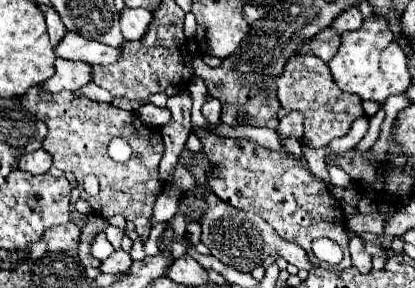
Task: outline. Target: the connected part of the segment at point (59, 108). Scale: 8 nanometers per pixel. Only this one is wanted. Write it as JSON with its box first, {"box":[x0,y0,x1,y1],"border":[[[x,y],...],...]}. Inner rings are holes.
{"box":[21,86,165,242],"border":[[[33,86],[21,98],[21,104],[47,124],[49,134],[43,142],[43,150],[53,156],[53,166],[63,172],[73,172],[79,188],[85,174],[95,174],[101,184],[99,194],[85,196],[85,190],[81,190],[81,198],[87,200],[91,210],[103,218],[121,214],[125,220],[131,220],[135,224],[139,240],[145,242],[151,232],[155,198],[165,188],[165,184],[159,180],[159,160],[163,154],[163,140],[159,136],[159,128],[147,128],[135,112],[119,110],[113,104],[93,102],[79,92],[49,94],[39,88],[41,86]],[[117,136],[125,138],[133,148],[133,156],[123,164],[111,160],[107,154],[107,144],[111,142],[111,138]]]}

